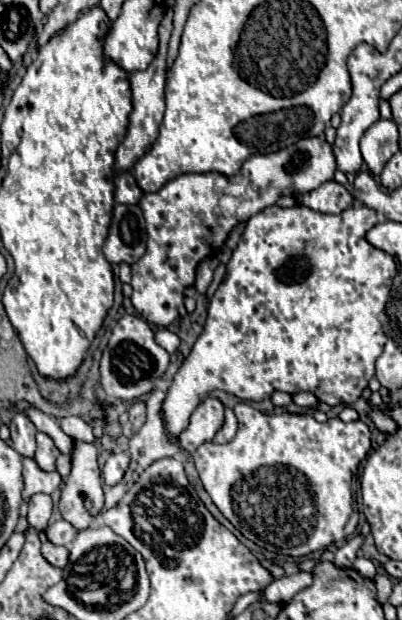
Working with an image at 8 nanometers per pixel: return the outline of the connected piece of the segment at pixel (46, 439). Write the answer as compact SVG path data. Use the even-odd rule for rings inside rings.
M37 433L37 449L33 455L33 461L43 469L43 471L55 471L55 459L57 459L59 449L55 447L53 439L45 433Z

